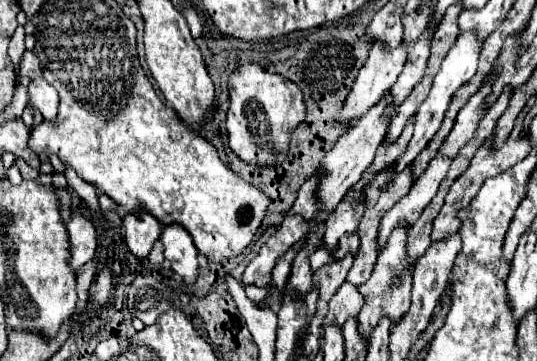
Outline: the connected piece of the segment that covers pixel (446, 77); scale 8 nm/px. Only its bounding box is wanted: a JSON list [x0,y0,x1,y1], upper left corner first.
[392,33,480,177]

